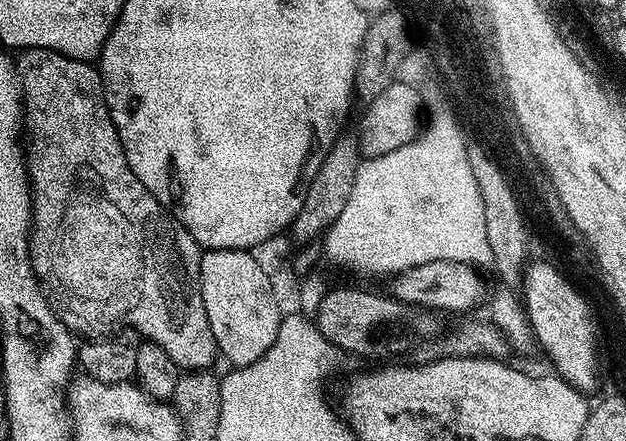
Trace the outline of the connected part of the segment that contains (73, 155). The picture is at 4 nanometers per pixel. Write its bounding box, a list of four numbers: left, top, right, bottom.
[16,49,219,371]

